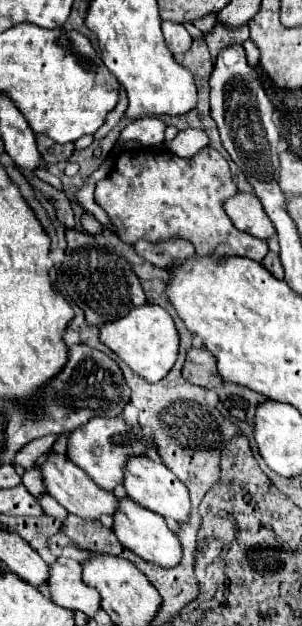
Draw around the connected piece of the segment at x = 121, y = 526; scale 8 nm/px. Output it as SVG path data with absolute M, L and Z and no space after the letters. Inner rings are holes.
M120 497L118 499L118 509L116 509L116 513L112 517L114 517L112 531L114 531L116 539L124 547L134 551L138 557L142 557L144 561L160 565L160 567L174 567L180 561L180 541L168 529L164 517L156 515L154 511L148 511L146 507L140 507L130 497Z

